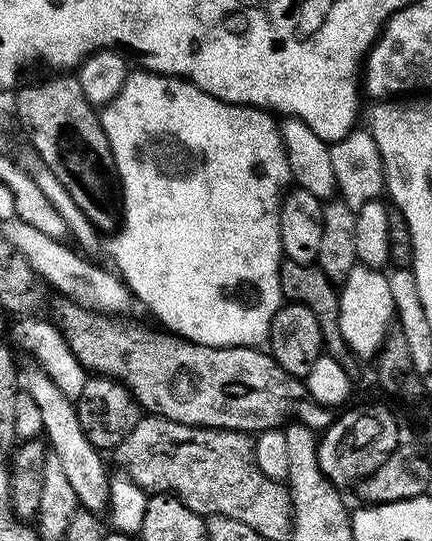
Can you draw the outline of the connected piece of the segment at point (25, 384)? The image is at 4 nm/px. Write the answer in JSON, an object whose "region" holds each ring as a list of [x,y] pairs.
{"region":[[[35,364],[23,365],[18,368],[17,388],[26,393],[33,401],[33,405],[40,411],[43,421],[42,432],[46,437],[52,454],[59,459],[71,487],[75,490],[78,504],[90,512],[104,512],[109,505],[110,474],[107,475],[102,454],[86,439],[79,423],[74,402],[63,395],[61,389],[55,385],[48,374]]]}

